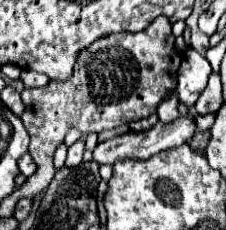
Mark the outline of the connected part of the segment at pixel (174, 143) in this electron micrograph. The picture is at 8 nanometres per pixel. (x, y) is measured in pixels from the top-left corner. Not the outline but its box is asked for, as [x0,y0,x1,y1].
[93,115,197,165]

